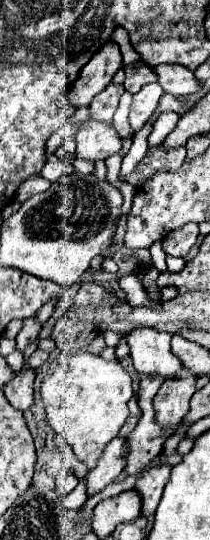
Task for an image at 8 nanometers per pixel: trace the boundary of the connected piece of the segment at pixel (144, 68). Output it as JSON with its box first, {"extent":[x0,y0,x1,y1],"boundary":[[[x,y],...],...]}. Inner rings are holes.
{"extent":[123,62,157,92],"boundary":[[[135,62],[135,64],[129,64],[123,68],[125,70],[125,90],[129,92],[139,92],[141,86],[149,84],[149,82],[157,82],[157,74],[151,66],[147,66],[145,62]]]}

